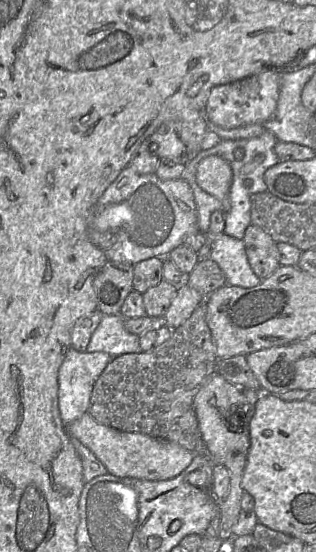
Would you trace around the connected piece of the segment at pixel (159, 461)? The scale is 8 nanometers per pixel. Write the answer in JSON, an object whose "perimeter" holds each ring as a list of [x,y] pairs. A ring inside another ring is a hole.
{"perimeter":[[[88,412],[66,427],[71,436],[90,449],[102,462],[107,473],[117,477],[151,481],[172,479],[184,471],[195,456],[193,452],[176,443],[143,433],[120,431],[100,424]]]}

